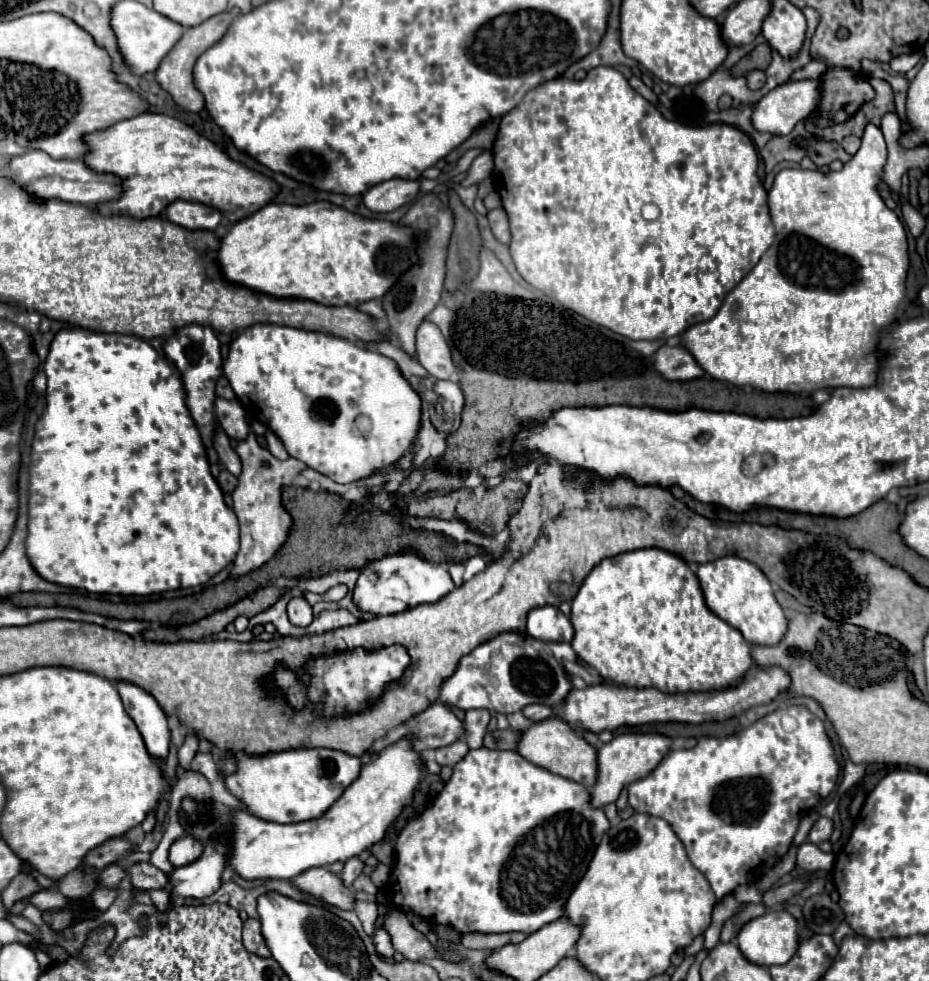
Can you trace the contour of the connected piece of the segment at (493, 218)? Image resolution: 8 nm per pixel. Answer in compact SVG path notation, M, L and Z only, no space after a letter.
M502 207L494 209L487 214L491 232L503 238L497 238L501 244L509 244L511 236L509 236L509 222L507 222L507 214Z

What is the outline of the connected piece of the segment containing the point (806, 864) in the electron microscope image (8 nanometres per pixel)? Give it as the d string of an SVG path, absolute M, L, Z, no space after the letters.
M803 842L797 848L797 866L807 870L807 872L815 872L815 870L831 870L833 868L833 854L825 854L819 850L819 846L811 844L811 842Z

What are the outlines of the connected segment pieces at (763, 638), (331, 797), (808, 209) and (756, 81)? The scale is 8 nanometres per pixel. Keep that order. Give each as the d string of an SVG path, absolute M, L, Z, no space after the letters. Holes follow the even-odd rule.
M725 556L707 564L699 564L697 578L709 610L737 628L747 642L775 646L783 638L787 630L787 618L773 596L769 580L755 564L737 556Z
M293 748L261 756L251 756L237 750L233 756L237 770L223 778L225 788L249 814L279 824L319 818L359 776L361 770L357 756L329 748Z
M869 122L861 136L859 152L839 172L821 174L819 170L787 168L775 176L773 188L769 190L769 196L767 196L769 214L771 214L771 220L777 230L775 242L763 254L763 258L757 262L757 266L737 284L737 288L727 294L723 306L711 320L695 324L681 334L681 346L689 346L689 350L693 350L693 358L697 358L697 362L701 362L701 368L707 374L711 374L717 380L725 380L725 382L731 382L737 386L753 386L753 388L759 388L765 392L801 392L801 390L813 392L813 390L821 390L821 388L839 388L839 386L865 388L865 386L875 384L875 374L879 368L879 358L875 356L877 342L881 338L881 332L893 322L899 302L905 296L905 276L907 276L907 268L909 268L907 234L905 234L903 222L897 218L897 214L893 210L889 210L883 204L883 200L877 192L877 184L881 182L881 170L883 170L885 160L887 160L887 146L885 146L883 132L879 126ZM735 304L739 304L737 310L733 310Z
M751 70L751 72L747 74L747 86L749 86L751 90L759 90L763 84L765 84L765 72L761 72L761 70Z

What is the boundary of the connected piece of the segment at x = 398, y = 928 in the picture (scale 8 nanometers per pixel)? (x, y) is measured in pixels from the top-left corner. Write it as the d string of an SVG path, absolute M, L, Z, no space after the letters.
M393 910L385 916L385 922L383 922L387 934L391 936L391 942L393 942L393 948L397 952L403 954L405 960L411 960L411 962L419 962L423 958L431 958L435 956L435 946L421 934L417 932L409 918L405 916L405 912L401 910Z

